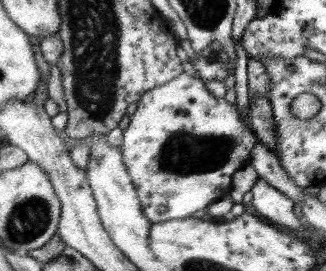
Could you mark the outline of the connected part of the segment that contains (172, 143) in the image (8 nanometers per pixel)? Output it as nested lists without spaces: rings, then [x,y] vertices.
[[[185,71],[174,78],[174,80],[166,82],[162,86],[154,87],[152,90],[147,90],[137,102],[137,110],[132,114],[129,126],[123,130],[123,143],[119,147],[122,153],[124,164],[126,165],[128,174],[131,176],[131,181],[136,187],[136,192],[140,201],[140,206],[144,216],[151,222],[169,221],[172,219],[188,218],[198,210],[204,210],[211,202],[218,200],[231,191],[231,177],[239,168],[248,164],[252,149],[254,148],[257,136],[250,128],[249,118],[244,122],[240,117],[240,110],[236,103],[230,103],[224,98],[216,98],[207,88],[206,83],[200,77],[190,75]]]

